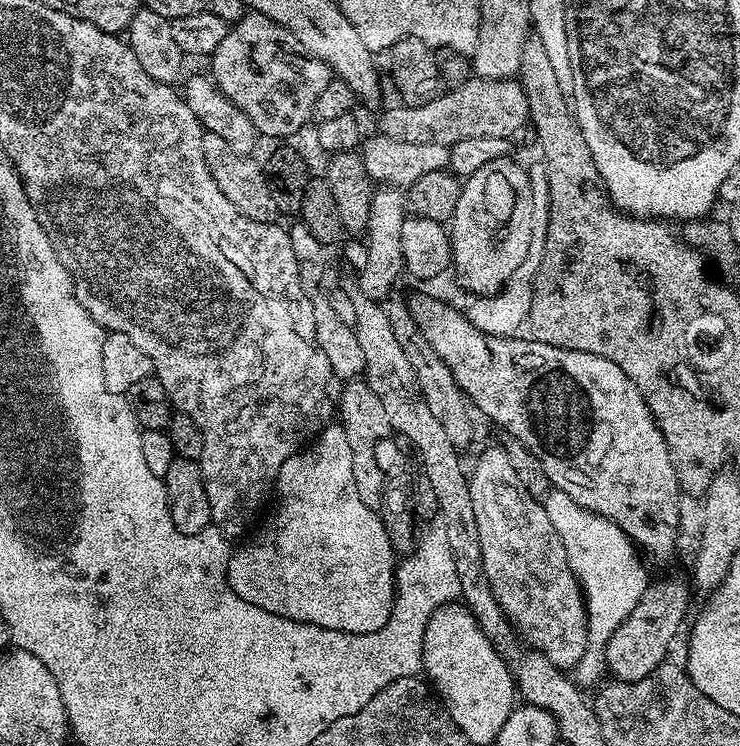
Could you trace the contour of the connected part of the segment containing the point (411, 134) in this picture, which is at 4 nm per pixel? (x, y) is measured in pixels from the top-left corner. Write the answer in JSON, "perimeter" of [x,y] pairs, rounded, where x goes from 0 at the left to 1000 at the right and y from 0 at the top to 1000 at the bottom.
{"perimeter":[[[639,105],[624,115],[596,123],[586,137],[555,145],[542,138],[541,145],[524,145],[514,155],[512,181],[538,190],[569,193],[592,190],[612,194],[630,185],[678,185],[686,188],[707,166],[715,165],[714,138],[701,106],[650,107]]]}

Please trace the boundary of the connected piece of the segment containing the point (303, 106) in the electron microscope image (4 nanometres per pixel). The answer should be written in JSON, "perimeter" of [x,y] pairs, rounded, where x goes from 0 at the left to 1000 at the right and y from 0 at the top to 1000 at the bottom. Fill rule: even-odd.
{"perimeter":[[[339,13],[309,36],[295,67],[286,70],[284,84],[284,101],[300,126],[343,164],[353,184],[395,182],[411,165],[418,165],[430,126],[451,105],[443,86],[419,72],[392,40],[359,24],[359,19]]]}

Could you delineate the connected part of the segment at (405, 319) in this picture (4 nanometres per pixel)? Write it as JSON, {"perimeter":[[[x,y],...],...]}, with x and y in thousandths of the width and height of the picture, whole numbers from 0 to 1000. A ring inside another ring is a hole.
{"perimeter":[[[539,394],[527,397],[522,412],[526,418],[527,437],[532,441],[543,469],[549,469],[549,480],[554,480],[554,491],[559,491],[568,528],[576,544],[581,544],[581,555],[592,560],[592,567],[597,571],[597,576],[603,576],[603,587],[608,587],[611,597],[618,603],[627,603],[627,599],[638,590],[638,563],[632,559],[635,547],[630,540],[627,524],[619,517],[608,491],[603,491],[597,480],[592,480],[592,475],[586,472],[586,464],[581,464],[581,458],[570,448],[565,432],[559,432],[557,420],[550,413],[547,398],[545,395],[541,398]]]}

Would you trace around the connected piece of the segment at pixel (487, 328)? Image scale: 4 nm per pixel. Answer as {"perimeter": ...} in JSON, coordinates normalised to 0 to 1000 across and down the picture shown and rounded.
{"perimeter":[[[726,276],[722,282],[722,303],[716,319],[716,335],[705,355],[700,357],[695,367],[689,370],[674,394],[669,397],[647,397],[628,385],[615,362],[605,358],[596,366],[586,367],[584,373],[569,377],[568,389],[578,398],[586,399],[599,408],[616,413],[643,440],[664,450],[689,452],[697,450],[703,440],[712,436],[716,416],[716,405],[720,402],[720,378],[727,367],[727,357],[732,351],[732,338],[738,330],[738,311],[741,308],[741,280]]]}

